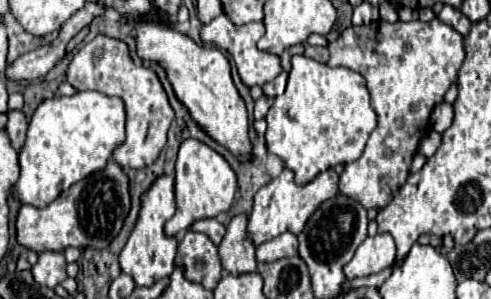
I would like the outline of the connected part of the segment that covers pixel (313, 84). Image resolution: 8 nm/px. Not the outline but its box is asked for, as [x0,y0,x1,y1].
[266,56,376,184]

